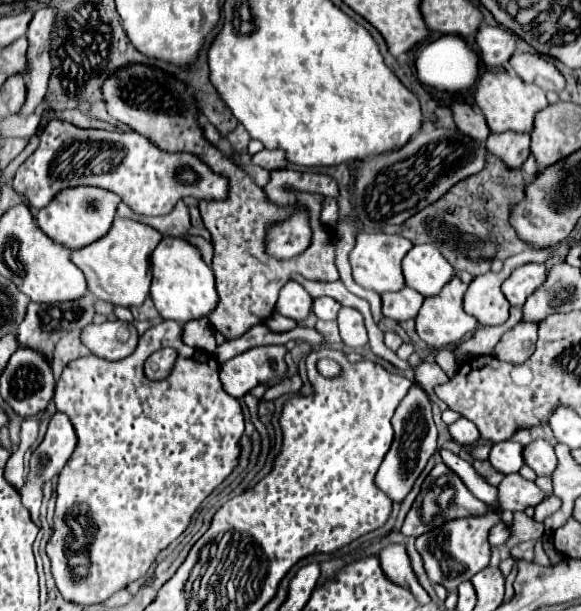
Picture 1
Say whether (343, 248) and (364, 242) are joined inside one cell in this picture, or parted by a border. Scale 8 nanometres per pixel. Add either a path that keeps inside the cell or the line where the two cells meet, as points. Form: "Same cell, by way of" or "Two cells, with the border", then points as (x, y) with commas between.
Two cells, with the border (359, 228), (355, 237), (355, 246), (349, 253), (352, 274), (354, 280), (361, 287), (380, 294)

